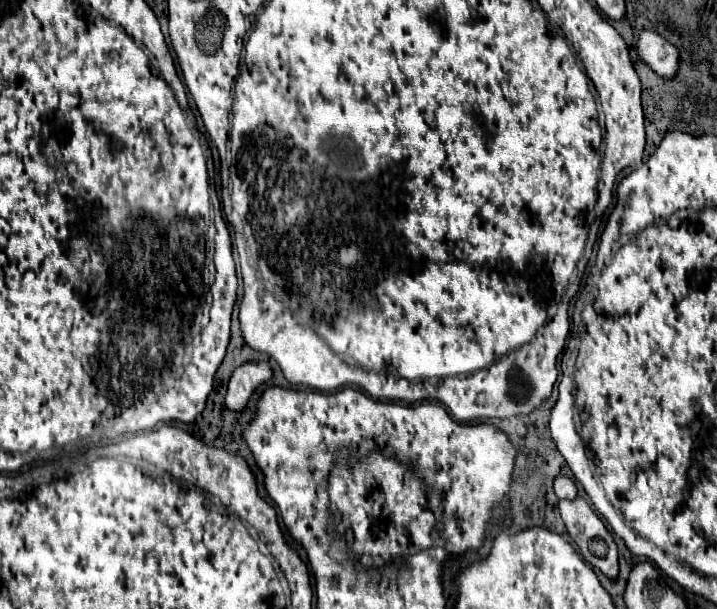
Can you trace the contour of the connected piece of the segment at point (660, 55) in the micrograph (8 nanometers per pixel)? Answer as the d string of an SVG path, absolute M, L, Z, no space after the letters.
M643 30L639 34L637 42L639 58L651 66L653 72L657 72L663 78L673 78L677 74L679 66L679 52L673 44L669 44L665 38L651 30Z

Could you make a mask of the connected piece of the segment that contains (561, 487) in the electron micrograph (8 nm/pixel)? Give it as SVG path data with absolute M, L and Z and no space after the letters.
M557 476L553 488L555 488L557 498L567 498L567 500L571 500L571 498L577 496L577 486L575 486L575 482L573 482L571 478L567 478L567 476Z

